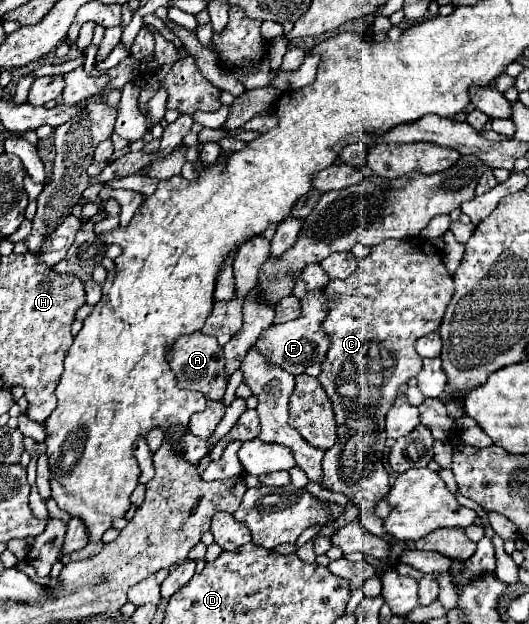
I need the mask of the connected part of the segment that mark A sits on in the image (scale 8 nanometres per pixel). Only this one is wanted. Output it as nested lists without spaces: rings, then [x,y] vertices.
[[[193,332],[193,334],[185,334],[179,336],[167,350],[165,350],[167,362],[175,374],[177,380],[177,388],[185,388],[185,390],[197,390],[205,396],[209,396],[211,400],[221,400],[225,394],[225,386],[227,386],[227,378],[223,372],[223,348],[217,344],[217,340],[213,336],[205,336],[201,332]]]

